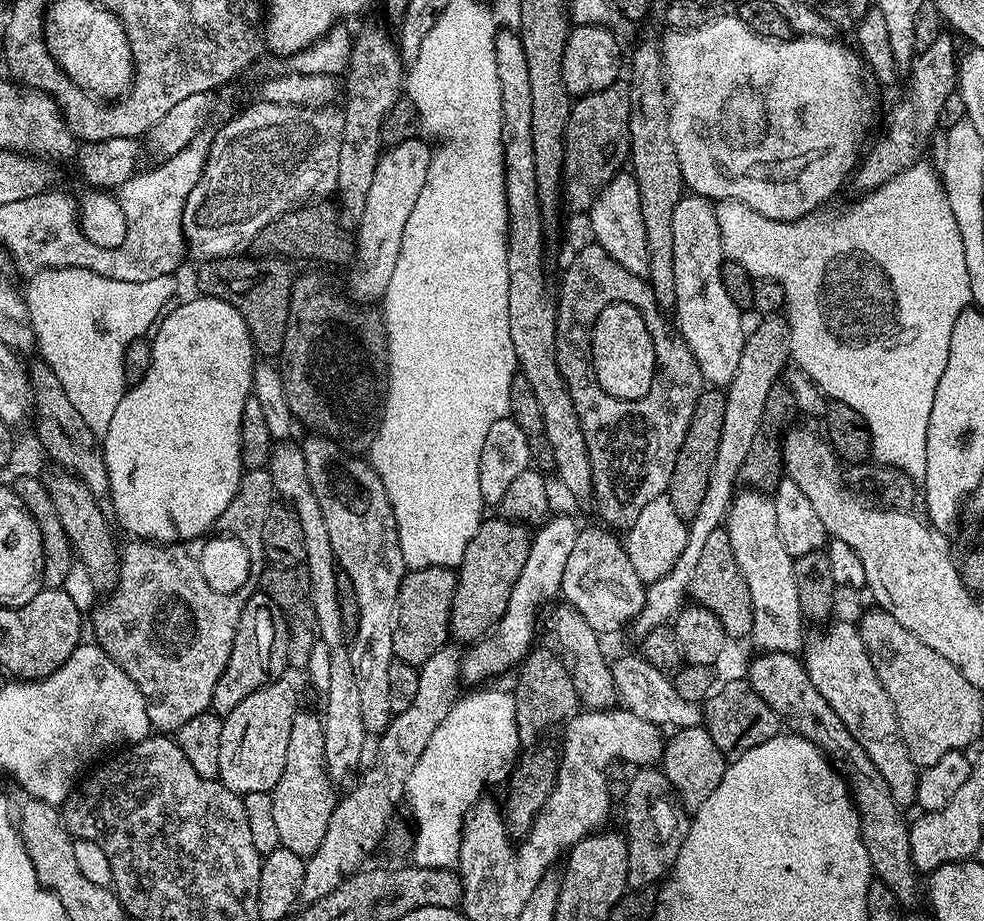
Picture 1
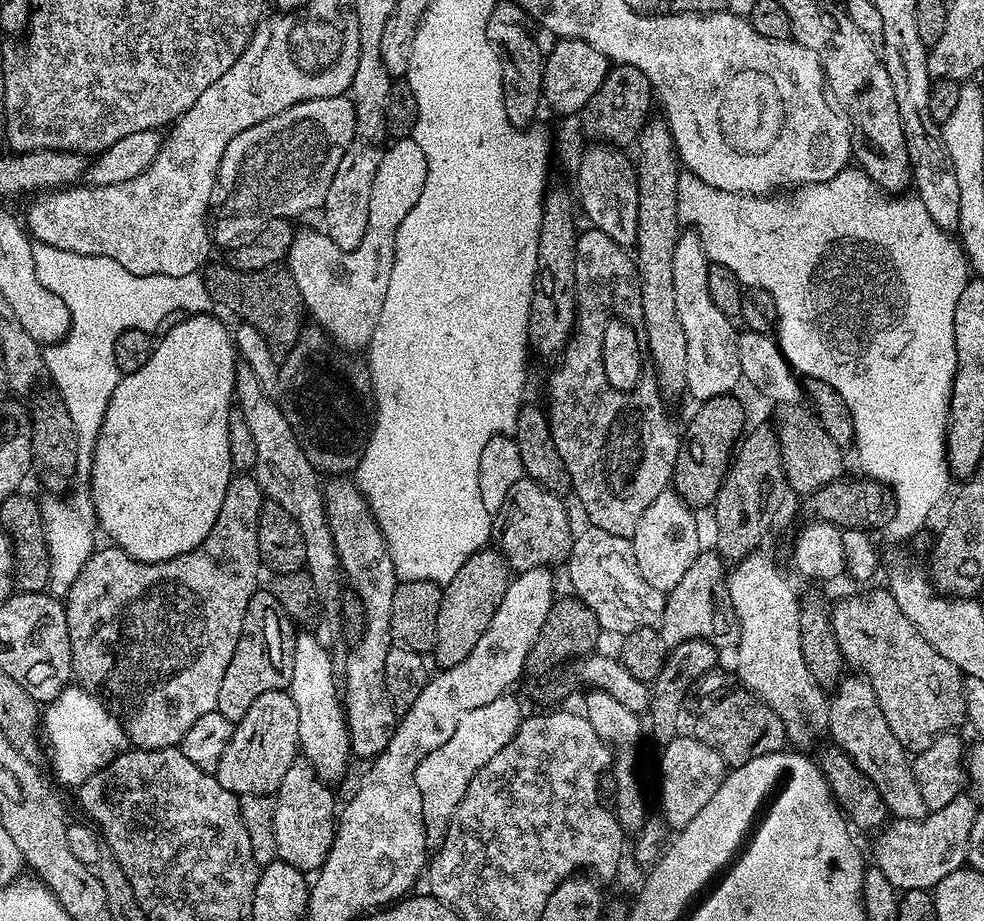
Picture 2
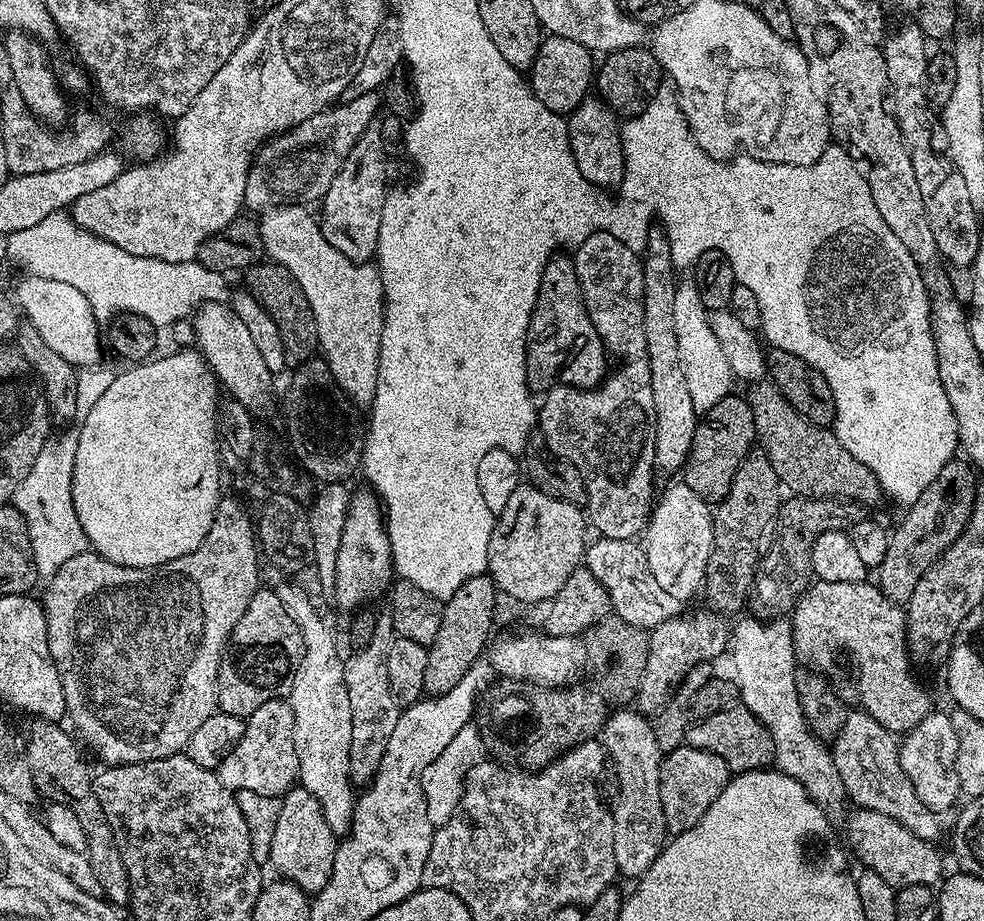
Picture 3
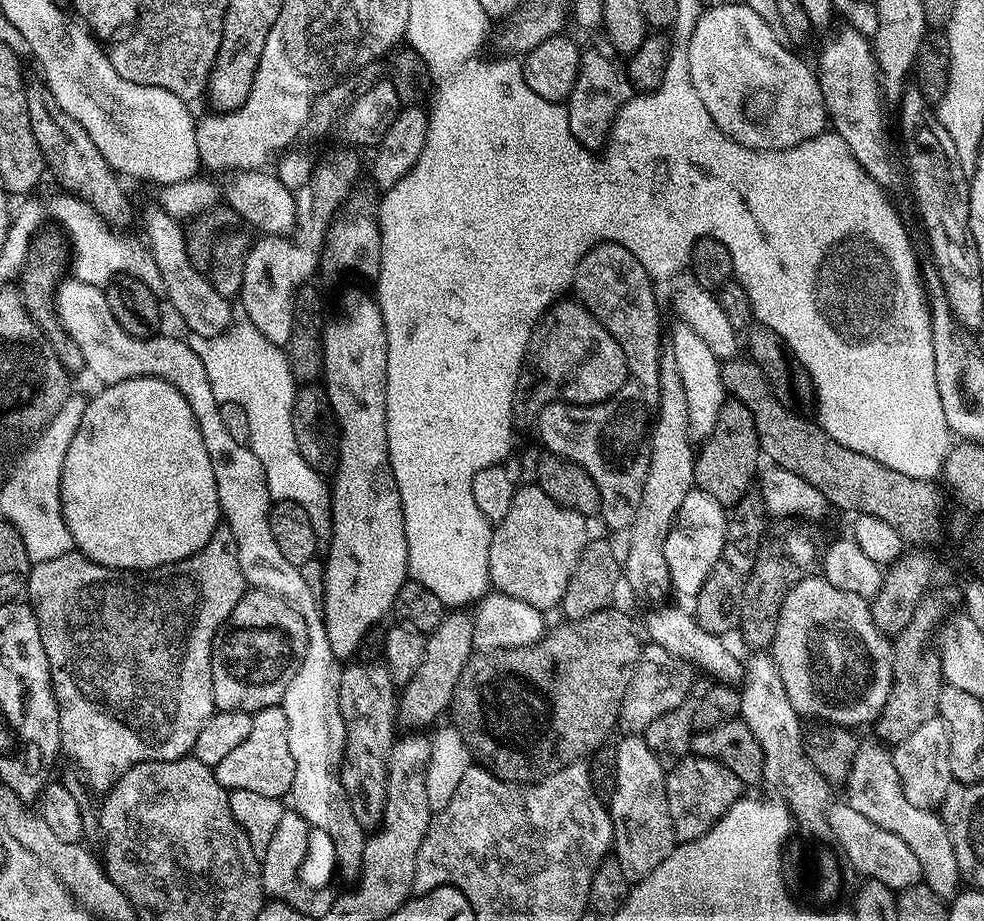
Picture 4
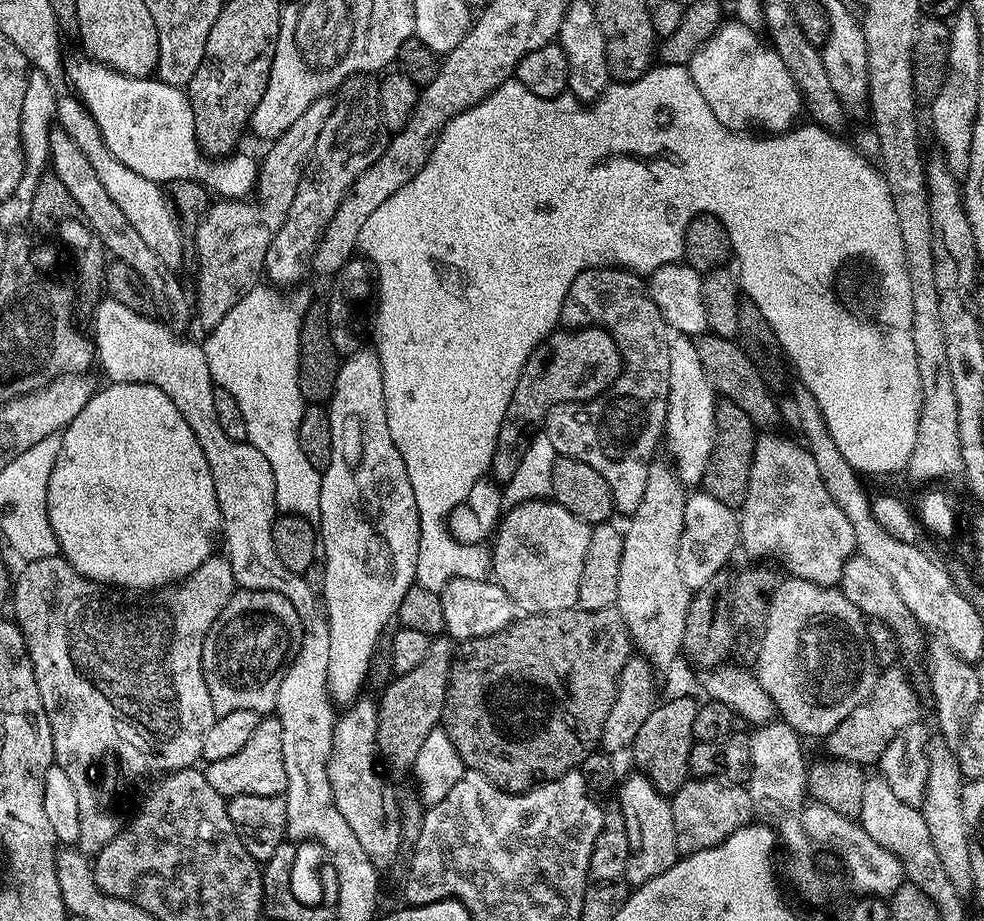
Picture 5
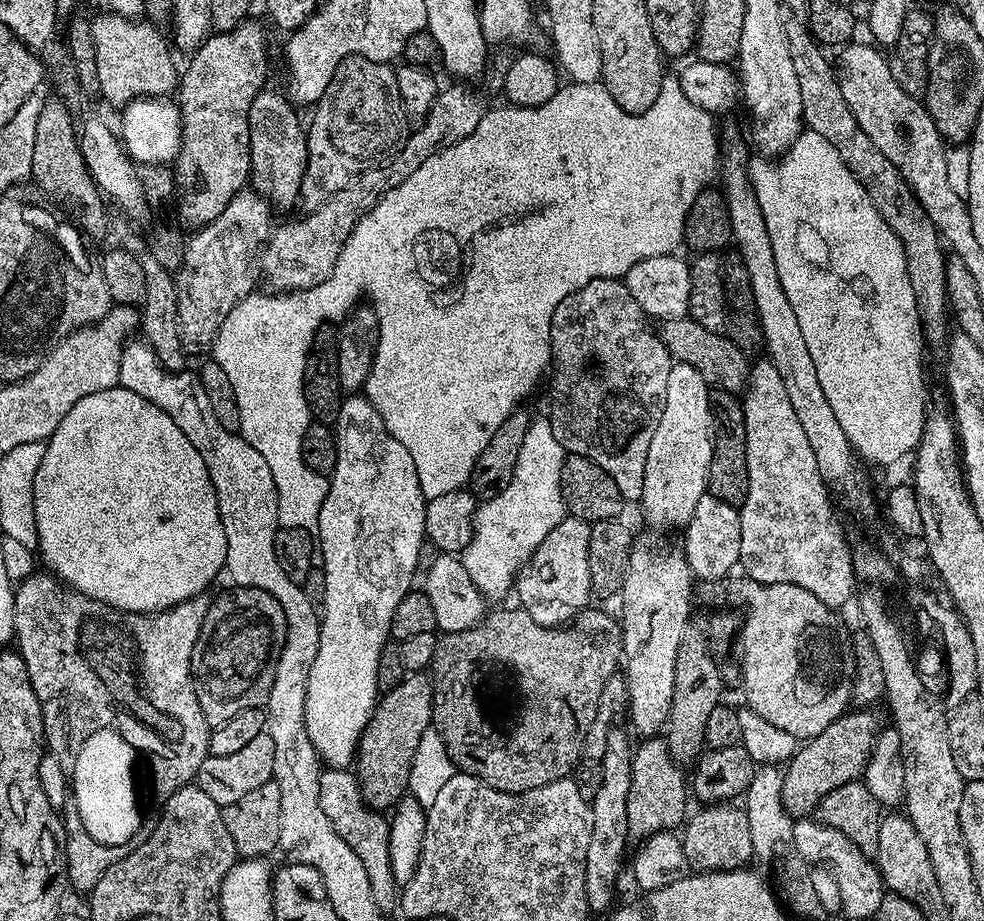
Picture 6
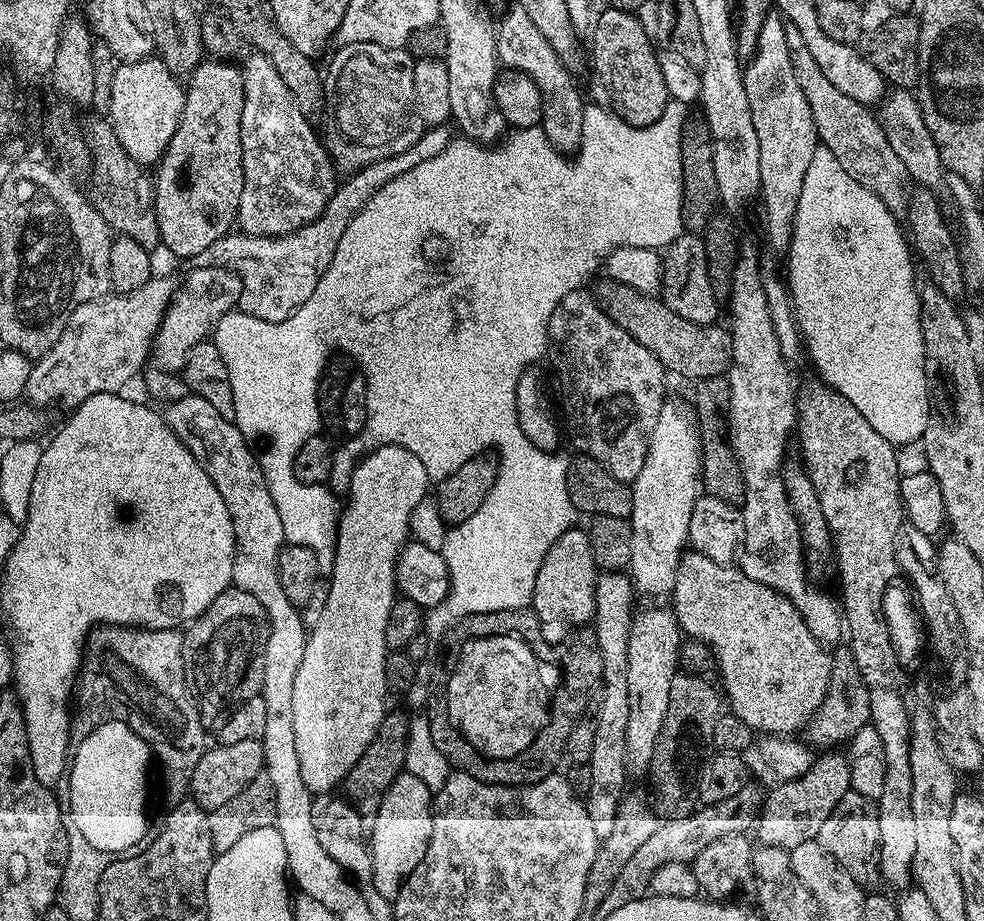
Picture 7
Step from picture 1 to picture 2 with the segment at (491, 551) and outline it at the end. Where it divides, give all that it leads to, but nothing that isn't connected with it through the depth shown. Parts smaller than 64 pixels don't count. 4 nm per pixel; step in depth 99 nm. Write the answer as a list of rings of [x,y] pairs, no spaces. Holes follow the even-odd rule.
[[[481,550],[466,558],[462,570],[454,574],[449,584],[443,585],[442,602],[438,606],[438,630],[436,645],[431,655],[436,656],[436,668],[443,670],[450,666],[458,666],[478,638],[486,634],[486,626],[490,626],[490,618],[498,614],[498,606],[502,606],[502,598],[506,598],[506,590],[510,583],[510,569],[499,551]]]

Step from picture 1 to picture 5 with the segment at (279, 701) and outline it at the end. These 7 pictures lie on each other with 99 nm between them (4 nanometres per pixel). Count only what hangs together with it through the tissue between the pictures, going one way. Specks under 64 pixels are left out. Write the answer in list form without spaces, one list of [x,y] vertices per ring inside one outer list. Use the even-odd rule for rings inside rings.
[[[275,714],[263,717],[254,730],[254,734],[238,754],[230,758],[222,758],[222,762],[207,762],[203,774],[225,798],[241,796],[242,794],[266,794],[279,796],[288,788],[286,782],[286,762],[282,762],[282,722]]]

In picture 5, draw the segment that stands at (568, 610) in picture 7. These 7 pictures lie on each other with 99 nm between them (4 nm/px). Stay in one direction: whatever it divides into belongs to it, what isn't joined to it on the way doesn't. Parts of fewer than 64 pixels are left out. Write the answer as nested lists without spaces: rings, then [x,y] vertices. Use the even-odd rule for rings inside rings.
[[[551,498],[515,504],[504,514],[491,541],[491,579],[502,586],[521,613],[547,614],[575,608],[592,530],[593,525]]]

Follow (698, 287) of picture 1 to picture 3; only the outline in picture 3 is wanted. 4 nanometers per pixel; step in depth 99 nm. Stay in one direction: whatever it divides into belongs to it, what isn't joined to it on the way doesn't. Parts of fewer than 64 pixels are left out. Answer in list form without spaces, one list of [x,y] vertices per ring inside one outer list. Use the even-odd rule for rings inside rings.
[[[677,283],[674,294],[674,334],[678,334],[678,350],[682,353],[682,366],[686,366],[686,386],[690,390],[690,399],[694,401],[697,414],[707,414],[722,398],[733,391],[734,377],[726,354],[722,354],[722,345],[714,338],[710,323],[710,313],[704,307],[695,283]]]

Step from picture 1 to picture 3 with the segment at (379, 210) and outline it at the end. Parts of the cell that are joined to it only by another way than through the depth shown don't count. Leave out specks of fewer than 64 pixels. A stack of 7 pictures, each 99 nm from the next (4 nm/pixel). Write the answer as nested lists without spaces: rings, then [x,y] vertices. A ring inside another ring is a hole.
[[[281,202],[273,207],[263,209],[259,213],[258,223],[260,233],[262,234],[262,242],[264,243],[264,251],[269,261],[281,264],[286,270],[290,270],[290,274],[294,274],[294,278],[300,287],[300,293],[306,298],[306,302],[310,302],[310,310],[314,310],[314,322],[318,330],[318,348],[322,353],[322,359],[328,363],[330,374],[334,374],[336,384],[344,392],[345,396],[352,401],[353,405],[364,406],[371,405],[372,399],[376,396],[376,387],[378,386],[378,366],[380,365],[380,335],[384,329],[384,287],[382,286],[382,278],[380,277],[380,269],[375,263],[365,262],[363,264],[355,264],[352,260],[346,258],[342,254],[338,254],[338,250],[334,250],[334,246],[330,246],[330,242],[326,242],[326,238],[320,232],[320,225],[317,217],[312,216],[303,208],[300,202]]]

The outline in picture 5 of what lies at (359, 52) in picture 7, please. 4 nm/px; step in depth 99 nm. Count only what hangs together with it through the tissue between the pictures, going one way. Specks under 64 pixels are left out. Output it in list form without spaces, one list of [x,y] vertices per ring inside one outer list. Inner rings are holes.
[[[357,74],[345,78],[334,96],[332,113],[326,118],[326,126],[322,126],[322,134],[318,134],[318,142],[312,151],[312,157],[308,159],[308,165],[304,167],[302,178],[298,182],[298,194],[294,194],[294,202],[290,202],[290,214],[286,214],[286,222],[278,234],[270,242],[264,259],[263,275],[269,276],[271,283],[296,284],[307,272],[310,272],[310,260],[316,247],[320,245],[320,239],[324,236],[324,230],[334,218],[338,206],[344,200],[344,195],[352,189],[352,183],[359,178],[388,147],[389,137],[380,133],[382,125],[382,113],[380,110],[380,80],[372,74]]]

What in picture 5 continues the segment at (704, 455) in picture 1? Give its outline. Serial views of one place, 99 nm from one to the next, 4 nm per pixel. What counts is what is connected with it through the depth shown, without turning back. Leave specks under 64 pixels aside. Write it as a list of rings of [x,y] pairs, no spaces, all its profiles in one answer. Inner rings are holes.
[[[717,399],[716,445],[702,481],[703,491],[734,510],[740,509],[746,502],[746,494],[750,490],[750,466],[754,462],[757,439],[758,429],[746,414],[746,410],[742,410],[742,406],[736,405],[735,402]]]

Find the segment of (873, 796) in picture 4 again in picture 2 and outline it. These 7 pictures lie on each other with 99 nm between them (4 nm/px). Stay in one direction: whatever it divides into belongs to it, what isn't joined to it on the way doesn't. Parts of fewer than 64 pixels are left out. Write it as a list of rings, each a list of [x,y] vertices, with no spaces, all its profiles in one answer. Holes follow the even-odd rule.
[[[848,674],[841,679],[834,689],[834,695],[828,702],[828,718],[826,727],[831,743],[837,744],[878,786],[878,794],[882,794],[882,802],[889,813],[897,820],[921,820],[929,813],[926,802],[922,802],[922,794],[918,791],[918,782],[912,773],[912,760],[909,753],[894,738],[890,726],[886,726],[886,717],[882,714],[882,706],[878,706],[878,698],[871,684],[859,674]]]

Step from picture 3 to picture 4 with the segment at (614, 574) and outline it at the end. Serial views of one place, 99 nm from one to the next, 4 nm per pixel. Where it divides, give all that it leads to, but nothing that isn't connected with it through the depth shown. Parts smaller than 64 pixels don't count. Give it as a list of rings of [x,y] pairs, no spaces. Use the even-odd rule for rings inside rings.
[[[660,606],[647,616],[646,630],[647,639],[651,643],[662,646],[674,658],[693,664],[695,669],[700,668],[719,683],[734,686],[744,677],[743,661],[739,661],[737,656],[728,650],[721,635],[702,630],[691,611],[686,612],[676,606]]]

